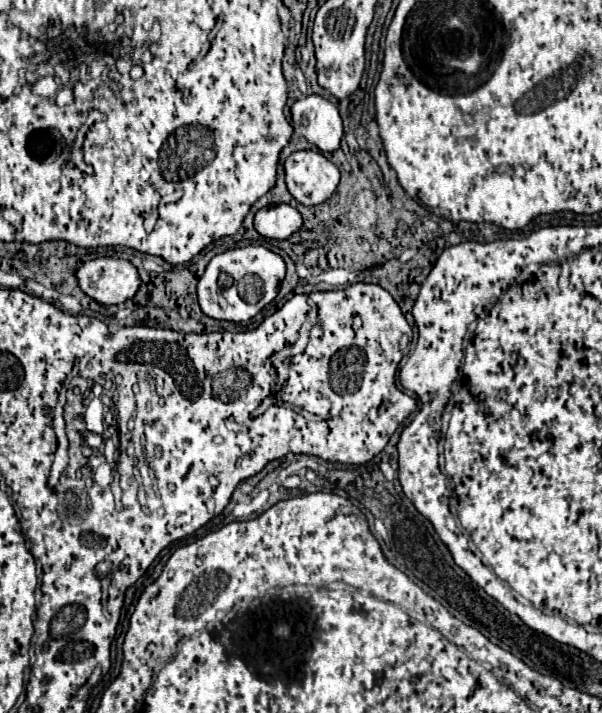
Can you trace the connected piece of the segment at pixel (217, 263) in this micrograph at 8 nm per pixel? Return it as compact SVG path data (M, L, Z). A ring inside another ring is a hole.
M244 246L214 256L202 278L198 280L198 302L206 316L216 320L244 322L254 318L266 304L270 304L286 276L286 264L280 254L264 246Z

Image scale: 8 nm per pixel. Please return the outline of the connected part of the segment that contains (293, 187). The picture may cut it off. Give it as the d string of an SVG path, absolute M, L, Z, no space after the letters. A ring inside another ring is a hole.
M314 150L292 152L284 162L284 170L288 192L304 206L326 202L340 182L336 164Z

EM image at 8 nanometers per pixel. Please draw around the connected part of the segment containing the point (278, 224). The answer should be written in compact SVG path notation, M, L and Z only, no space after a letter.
M276 204L256 212L254 228L266 238L286 240L290 234L302 228L302 216L290 204Z

